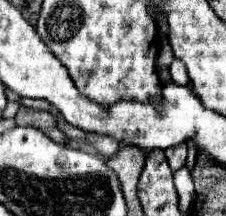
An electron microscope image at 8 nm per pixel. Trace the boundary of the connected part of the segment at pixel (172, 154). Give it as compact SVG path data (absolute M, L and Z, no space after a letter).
M179 144L179 146L171 146L171 148L165 150L165 156L167 156L167 162L169 162L171 170L177 172L179 168L184 167L187 156L187 146L183 146L183 144Z

